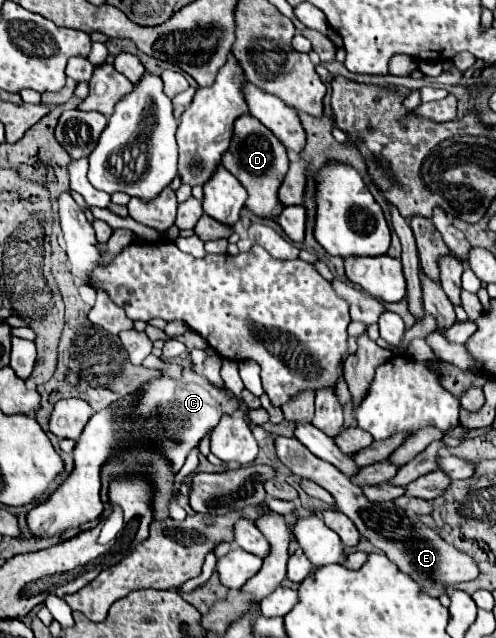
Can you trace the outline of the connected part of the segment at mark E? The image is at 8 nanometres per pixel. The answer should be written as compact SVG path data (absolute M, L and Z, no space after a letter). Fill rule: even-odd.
M277 437L275 447L285 467L289 467L295 475L311 479L323 489L327 489L335 497L337 509L355 523L359 533L371 545L383 551L399 567L401 573L413 577L413 581L417 581L421 589L425 589L425 593L429 593L431 597L441 597L443 593L457 589L459 583L473 581L479 575L477 563L469 555L457 551L457 547L453 545L447 545L447 541L443 541L443 537L435 529L421 523L417 515L407 515L403 509L397 509L393 501L369 501L359 485L351 483L351 479L345 477L341 471L333 469L333 465L315 457L297 439Z

